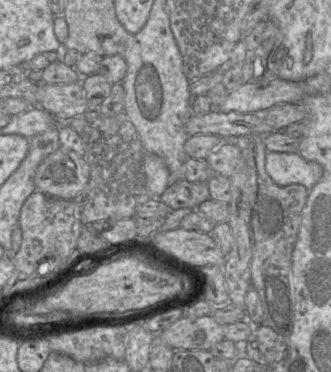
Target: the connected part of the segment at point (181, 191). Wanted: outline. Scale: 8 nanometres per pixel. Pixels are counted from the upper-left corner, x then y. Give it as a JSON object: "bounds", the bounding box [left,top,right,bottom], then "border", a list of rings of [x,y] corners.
{"bounds":[155,180,210,211],"border":[[[177,180],[155,199],[163,202],[173,211],[185,208],[196,209],[201,203],[210,200],[208,182]]]}

